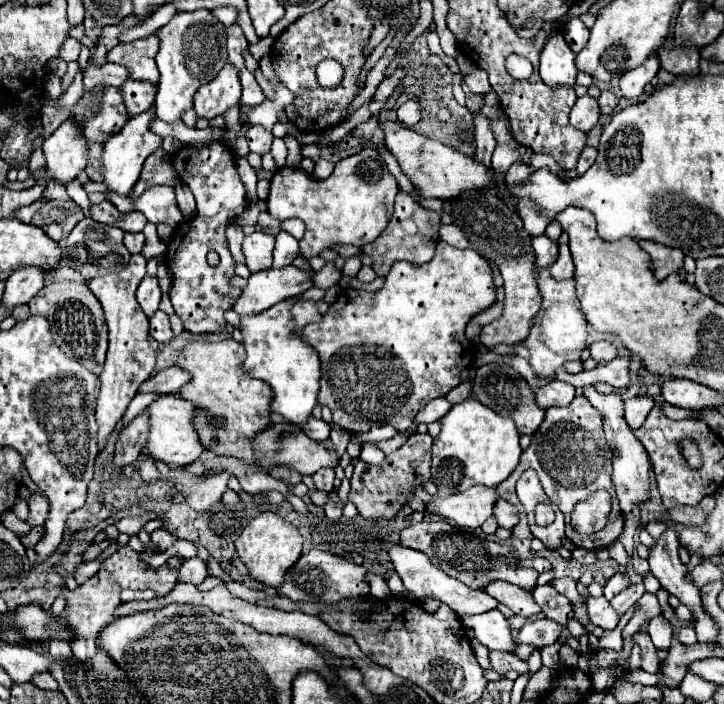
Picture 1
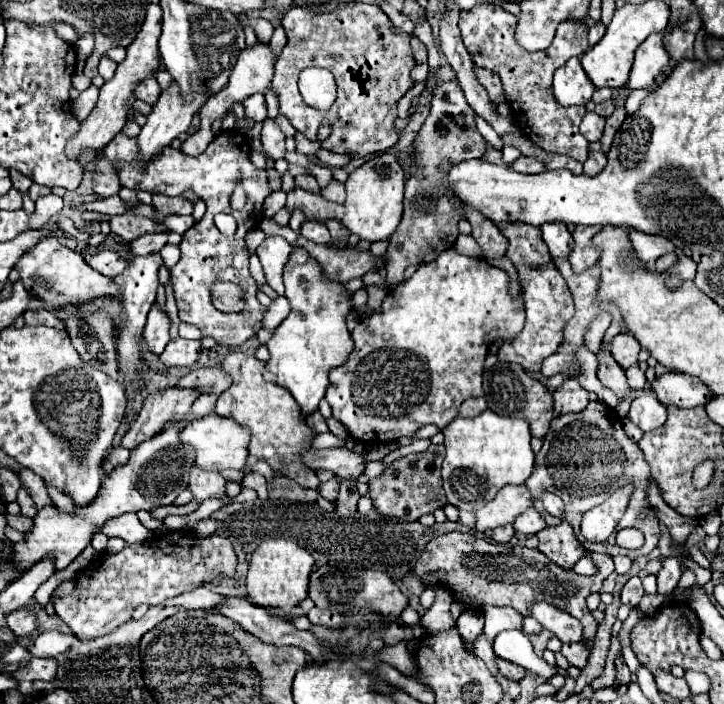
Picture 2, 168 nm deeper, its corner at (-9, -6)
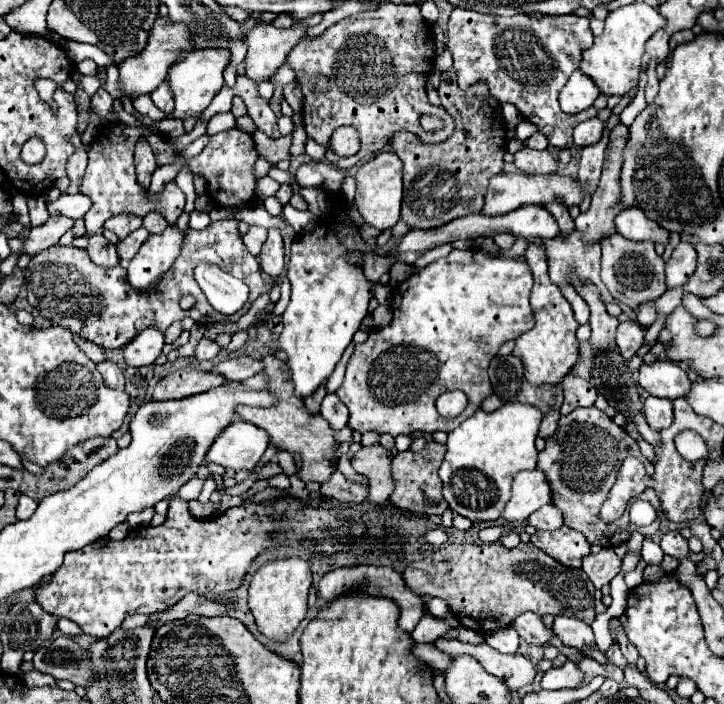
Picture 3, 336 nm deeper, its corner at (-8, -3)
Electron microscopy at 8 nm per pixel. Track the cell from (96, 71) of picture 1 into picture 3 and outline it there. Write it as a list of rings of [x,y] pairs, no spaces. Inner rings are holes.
[[[167,82],[159,84],[159,86],[151,92],[151,98],[153,98],[155,106],[157,106],[159,110],[163,110],[165,114],[169,114],[169,112],[173,110],[173,96],[171,96],[171,92],[169,92]]]

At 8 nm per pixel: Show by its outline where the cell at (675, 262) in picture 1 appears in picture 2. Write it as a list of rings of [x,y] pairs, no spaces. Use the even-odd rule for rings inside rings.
[[[632,227],[628,229],[634,253],[638,255],[638,259],[642,259],[646,265],[654,265],[654,261],[664,255],[674,251],[674,245],[666,239],[666,237],[654,237],[654,235],[646,235],[642,231],[634,231]]]

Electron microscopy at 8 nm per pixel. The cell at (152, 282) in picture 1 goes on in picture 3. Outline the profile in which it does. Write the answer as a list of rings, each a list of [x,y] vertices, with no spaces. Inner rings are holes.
[[[147,328],[125,346],[125,362],[135,368],[153,364],[157,356],[163,352],[163,346],[165,346],[163,332],[159,332],[157,328]]]

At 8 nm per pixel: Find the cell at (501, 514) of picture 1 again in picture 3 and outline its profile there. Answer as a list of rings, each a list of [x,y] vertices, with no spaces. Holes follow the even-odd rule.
[[[547,504],[547,506],[539,508],[537,512],[533,512],[527,518],[527,524],[537,530],[557,530],[559,526],[563,526],[563,516],[561,516],[561,512],[557,512],[557,508]]]

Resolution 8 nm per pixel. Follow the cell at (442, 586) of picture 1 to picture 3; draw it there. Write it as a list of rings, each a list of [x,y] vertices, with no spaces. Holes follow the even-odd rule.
[[[525,612],[525,614],[517,616],[511,622],[511,626],[519,632],[519,636],[523,640],[533,640],[535,644],[547,644],[549,638],[553,636],[553,632],[543,626],[541,618],[537,614],[531,614],[531,612]]]

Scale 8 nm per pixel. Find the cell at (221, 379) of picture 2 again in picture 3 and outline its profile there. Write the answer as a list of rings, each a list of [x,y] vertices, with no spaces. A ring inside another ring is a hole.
[[[239,356],[239,358],[223,360],[223,362],[215,364],[211,368],[211,372],[223,376],[225,380],[241,382],[241,380],[247,380],[249,376],[261,372],[261,362],[259,360],[253,360],[253,358],[247,358],[247,356]]]

